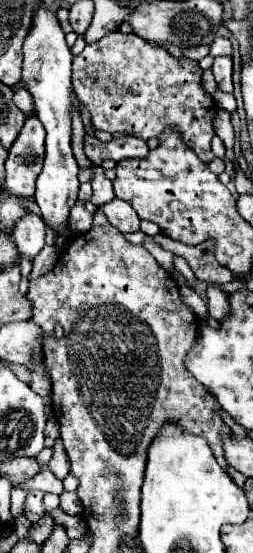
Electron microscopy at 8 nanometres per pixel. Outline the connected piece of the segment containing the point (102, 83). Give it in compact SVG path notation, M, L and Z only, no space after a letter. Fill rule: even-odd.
M111 32L103 40L87 44L85 50L73 58L73 88L75 96L87 106L91 114L91 122L97 130L105 132L121 132L129 136L137 136L143 140L159 138L165 128L177 128L183 134L183 140L195 150L195 154L209 164L215 154L211 152L211 138L215 136L213 118L217 114L215 100L205 92L201 80L201 68L197 60L175 58L161 46L151 46L143 42L143 38L135 34Z

